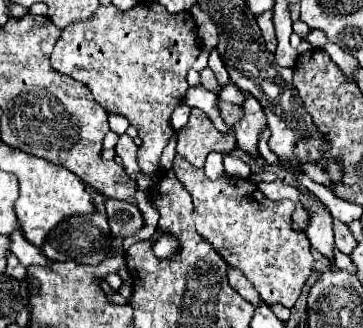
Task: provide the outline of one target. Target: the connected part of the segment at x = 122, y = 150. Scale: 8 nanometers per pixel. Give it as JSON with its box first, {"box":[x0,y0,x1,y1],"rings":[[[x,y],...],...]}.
{"box":[115,132,141,178],"rings":[[[125,132],[121,138],[119,138],[119,142],[117,142],[117,146],[115,146],[115,150],[117,150],[117,156],[123,160],[123,166],[125,166],[125,172],[131,176],[131,178],[137,178],[141,172],[139,172],[139,166],[137,166],[137,144],[133,142],[133,138]]]}

